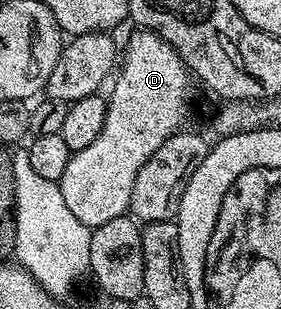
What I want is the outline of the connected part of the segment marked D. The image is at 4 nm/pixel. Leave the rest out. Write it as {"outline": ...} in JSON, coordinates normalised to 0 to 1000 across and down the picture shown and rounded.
{"outline":[[[505,91],[480,104],[456,120],[456,162],[438,162],[434,207],[395,265],[384,382],[349,450],[256,498],[249,528],[235,528],[235,566],[206,589],[235,670],[324,744],[459,686],[477,579],[491,579],[505,528],[651,408],[641,401],[669,353],[676,239],[655,201],[559,107]]]}

